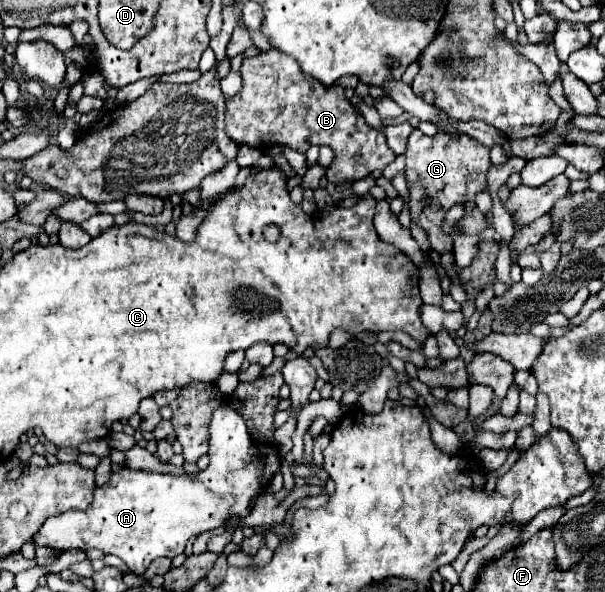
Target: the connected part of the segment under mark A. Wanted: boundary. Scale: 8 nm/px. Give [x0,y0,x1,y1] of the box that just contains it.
[34,408,280,576]

